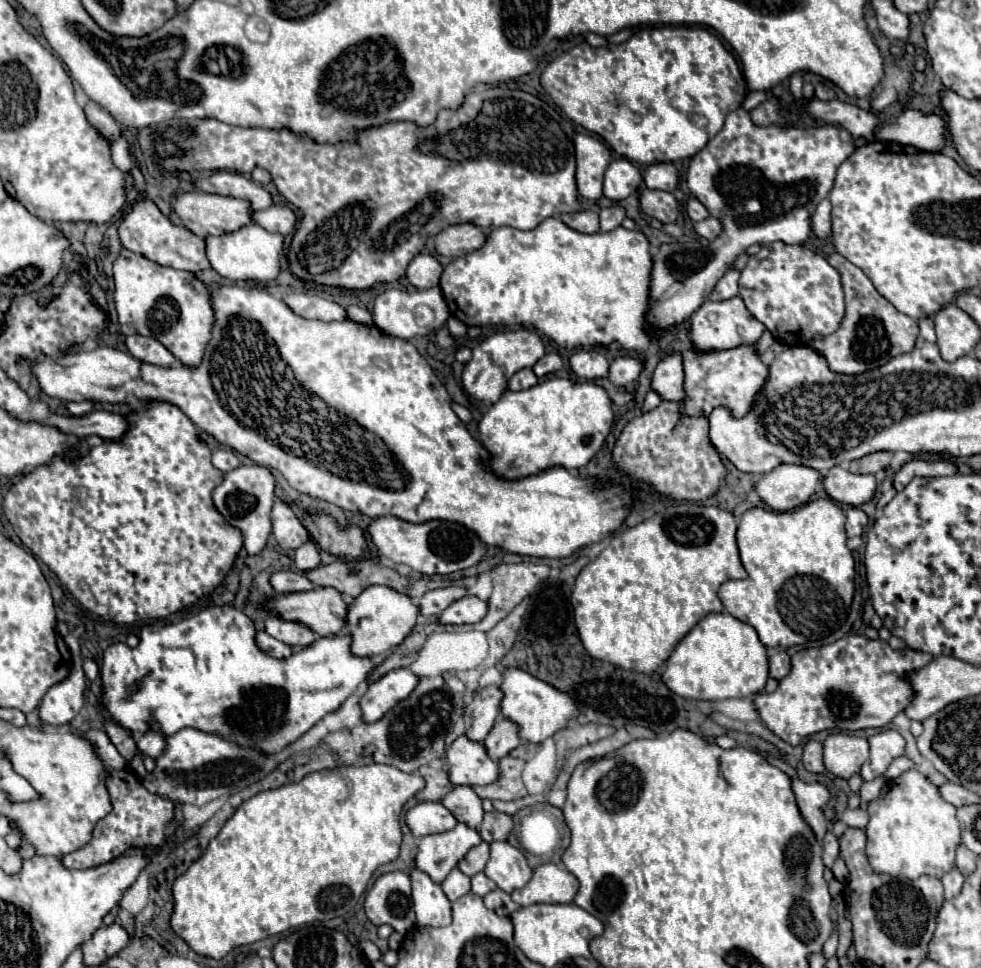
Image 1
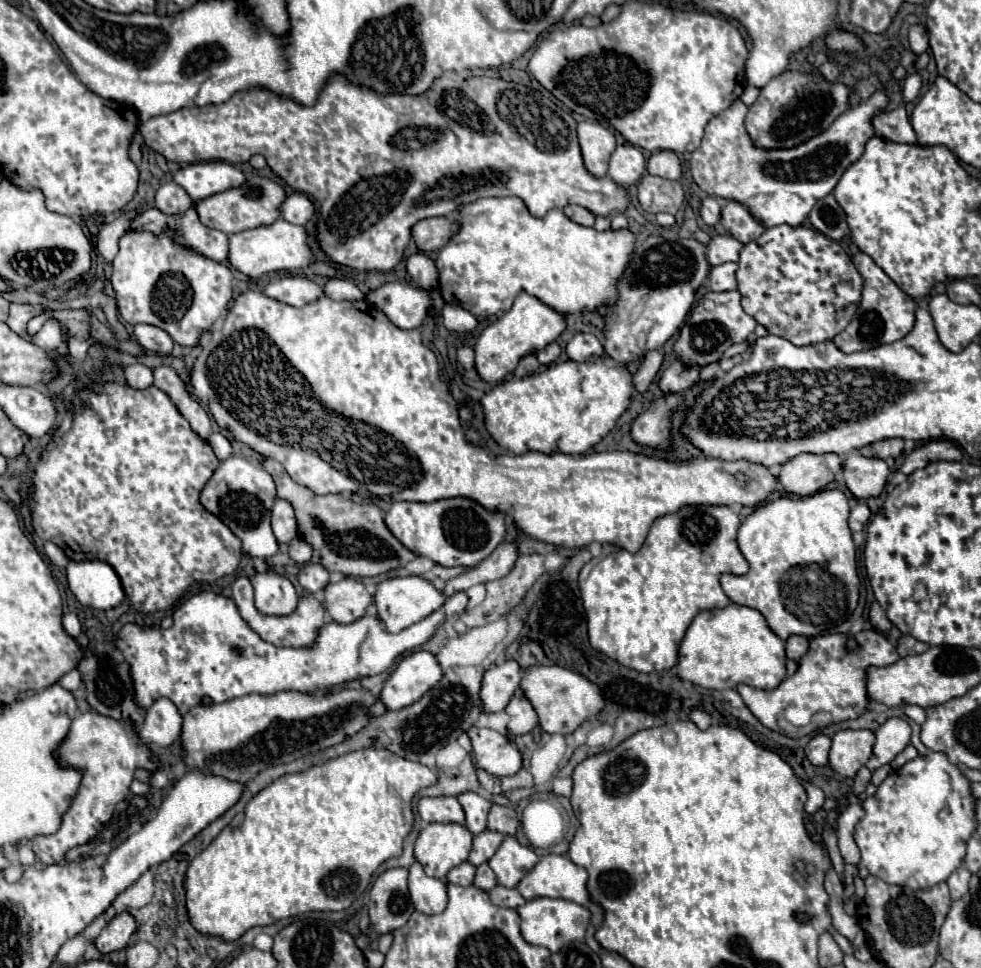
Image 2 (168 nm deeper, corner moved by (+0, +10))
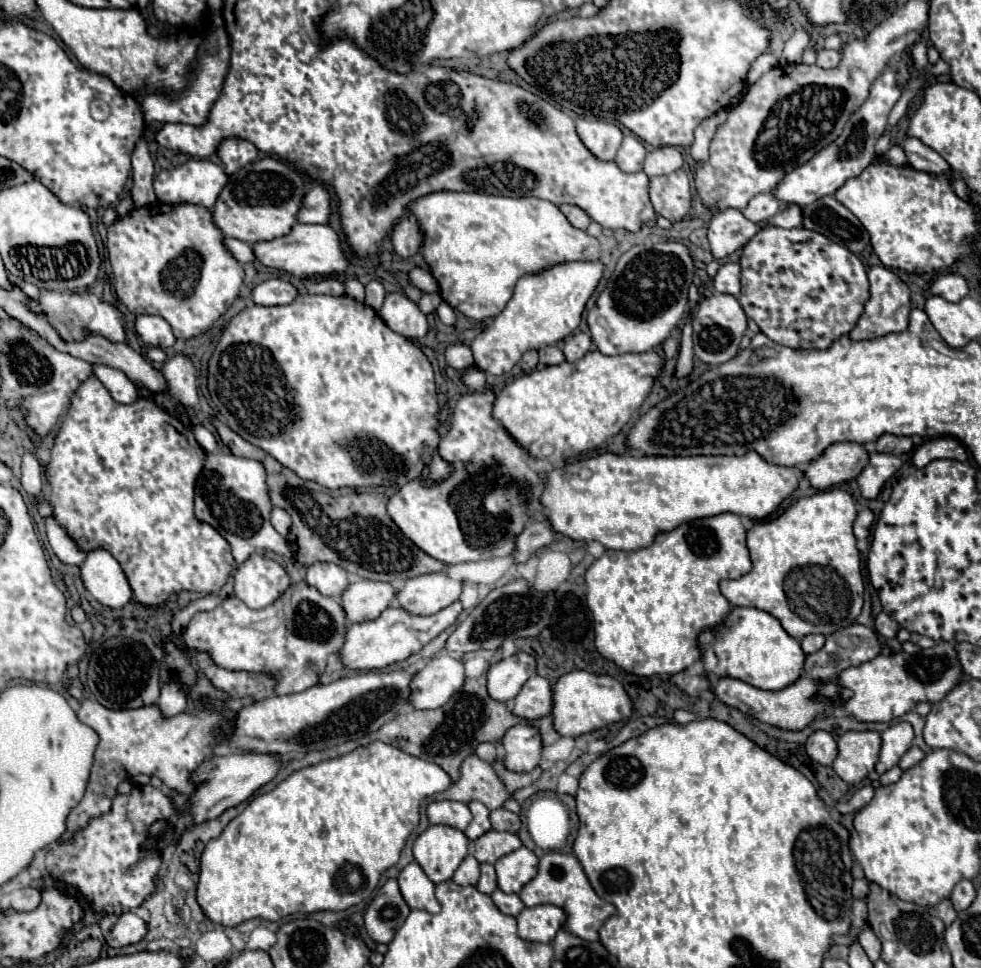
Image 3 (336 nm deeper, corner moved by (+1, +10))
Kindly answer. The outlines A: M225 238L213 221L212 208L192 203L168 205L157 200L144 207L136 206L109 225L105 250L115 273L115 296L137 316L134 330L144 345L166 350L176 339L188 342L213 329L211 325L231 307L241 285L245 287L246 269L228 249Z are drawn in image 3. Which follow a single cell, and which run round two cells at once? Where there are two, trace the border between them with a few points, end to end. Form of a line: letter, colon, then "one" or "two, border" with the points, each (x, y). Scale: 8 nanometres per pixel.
A: two, border (137, 316), (142, 313), (158, 314), (168, 324), (176, 338)

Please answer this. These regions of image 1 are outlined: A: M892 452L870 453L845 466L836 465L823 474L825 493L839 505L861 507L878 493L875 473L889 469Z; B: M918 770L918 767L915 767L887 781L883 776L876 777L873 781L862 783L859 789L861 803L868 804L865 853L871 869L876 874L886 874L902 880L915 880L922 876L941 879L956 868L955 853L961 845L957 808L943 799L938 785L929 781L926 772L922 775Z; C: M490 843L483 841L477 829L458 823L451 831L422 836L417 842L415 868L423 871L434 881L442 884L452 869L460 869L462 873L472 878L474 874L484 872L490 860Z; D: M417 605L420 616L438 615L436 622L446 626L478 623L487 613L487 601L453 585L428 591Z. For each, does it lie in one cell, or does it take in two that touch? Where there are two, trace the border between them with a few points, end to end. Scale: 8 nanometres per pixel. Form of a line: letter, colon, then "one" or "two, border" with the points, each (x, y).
A: two, border (848, 465), (847, 467), (852, 472), (873, 474)
B: two, border (886, 781), (879, 794), (868, 804)
C: two, border (482, 842), (474, 846), (457, 863), (457, 867)
D: two, border (468, 594), (454, 600), (438, 616)

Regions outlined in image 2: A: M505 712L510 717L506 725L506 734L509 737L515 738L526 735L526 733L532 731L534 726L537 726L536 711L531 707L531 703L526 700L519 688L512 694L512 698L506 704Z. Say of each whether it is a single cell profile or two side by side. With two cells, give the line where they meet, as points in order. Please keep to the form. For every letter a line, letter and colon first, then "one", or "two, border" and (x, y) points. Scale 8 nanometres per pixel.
A: one

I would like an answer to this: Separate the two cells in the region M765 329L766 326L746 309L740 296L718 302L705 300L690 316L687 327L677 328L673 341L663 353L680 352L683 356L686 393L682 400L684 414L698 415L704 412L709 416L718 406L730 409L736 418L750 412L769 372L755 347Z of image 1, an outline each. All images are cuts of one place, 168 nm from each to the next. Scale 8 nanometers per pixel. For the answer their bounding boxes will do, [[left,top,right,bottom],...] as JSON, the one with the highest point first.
[[687,296,766,351],[663,327,769,418]]

